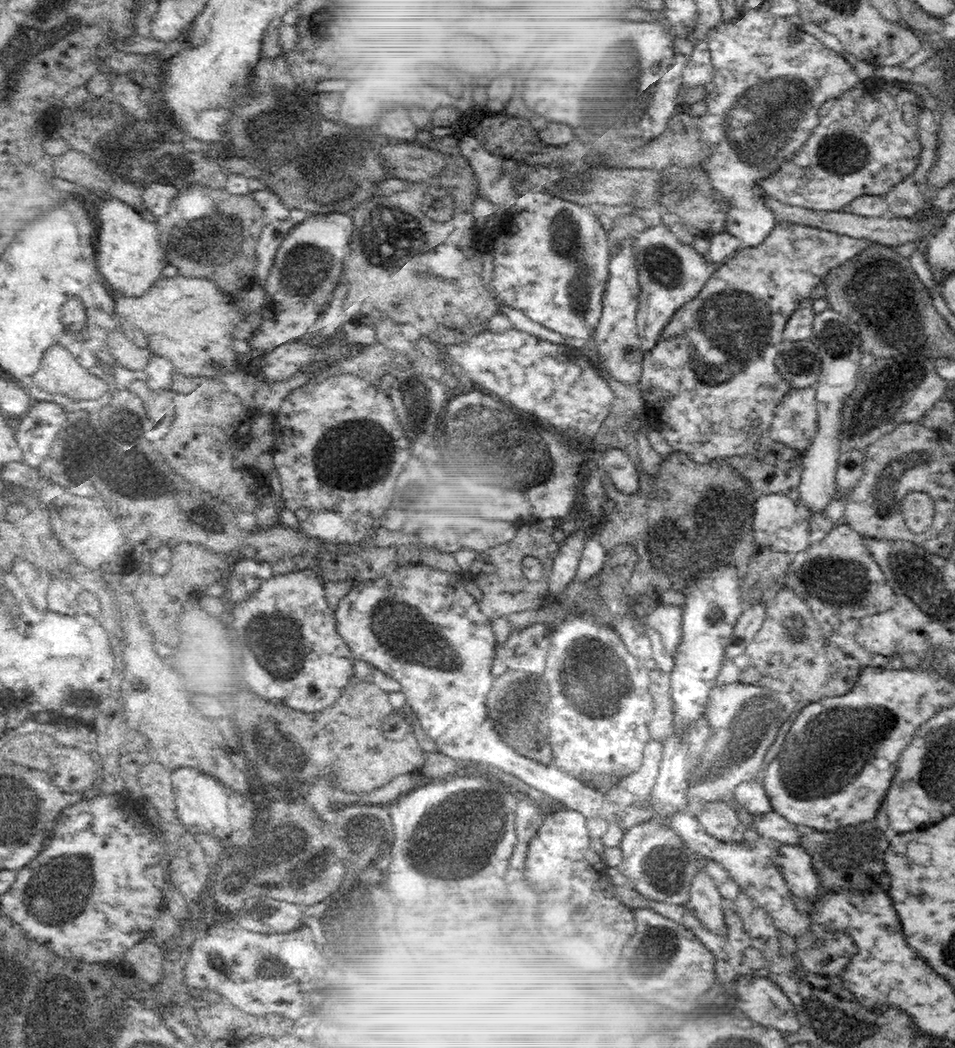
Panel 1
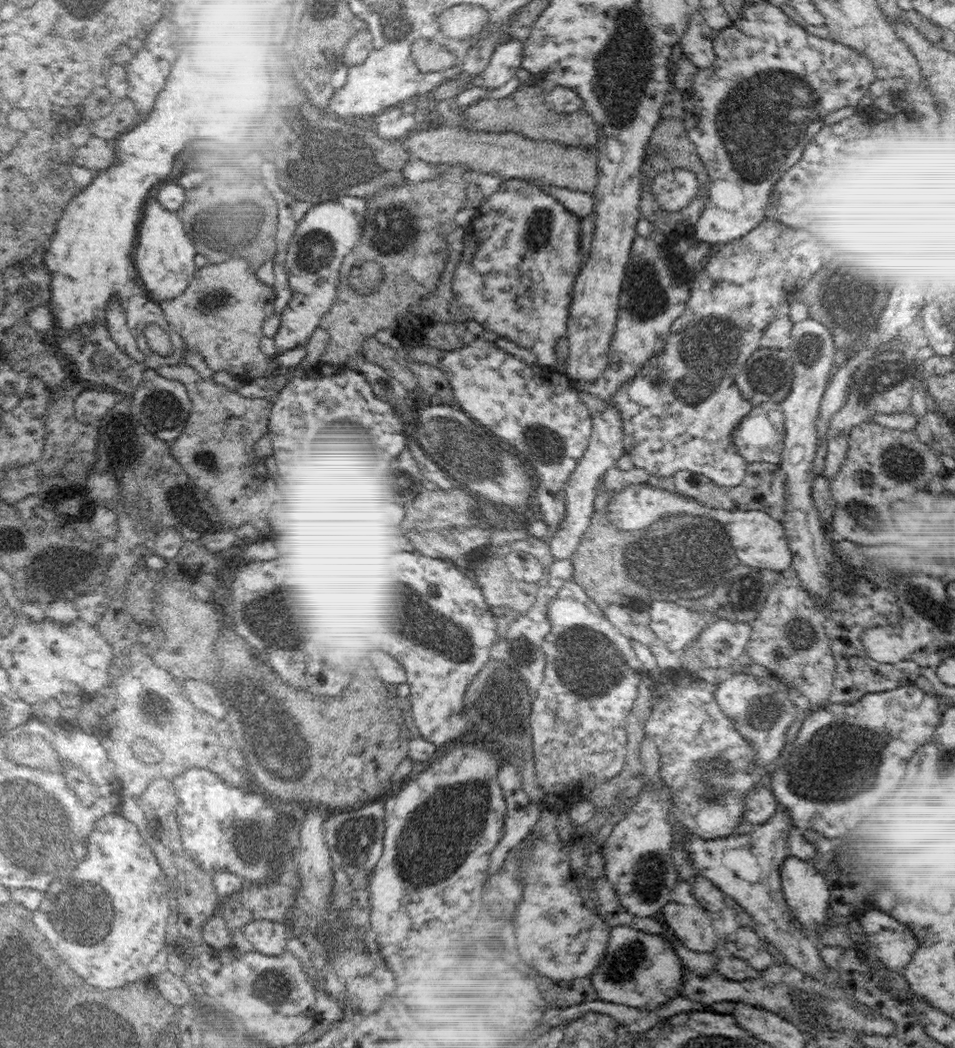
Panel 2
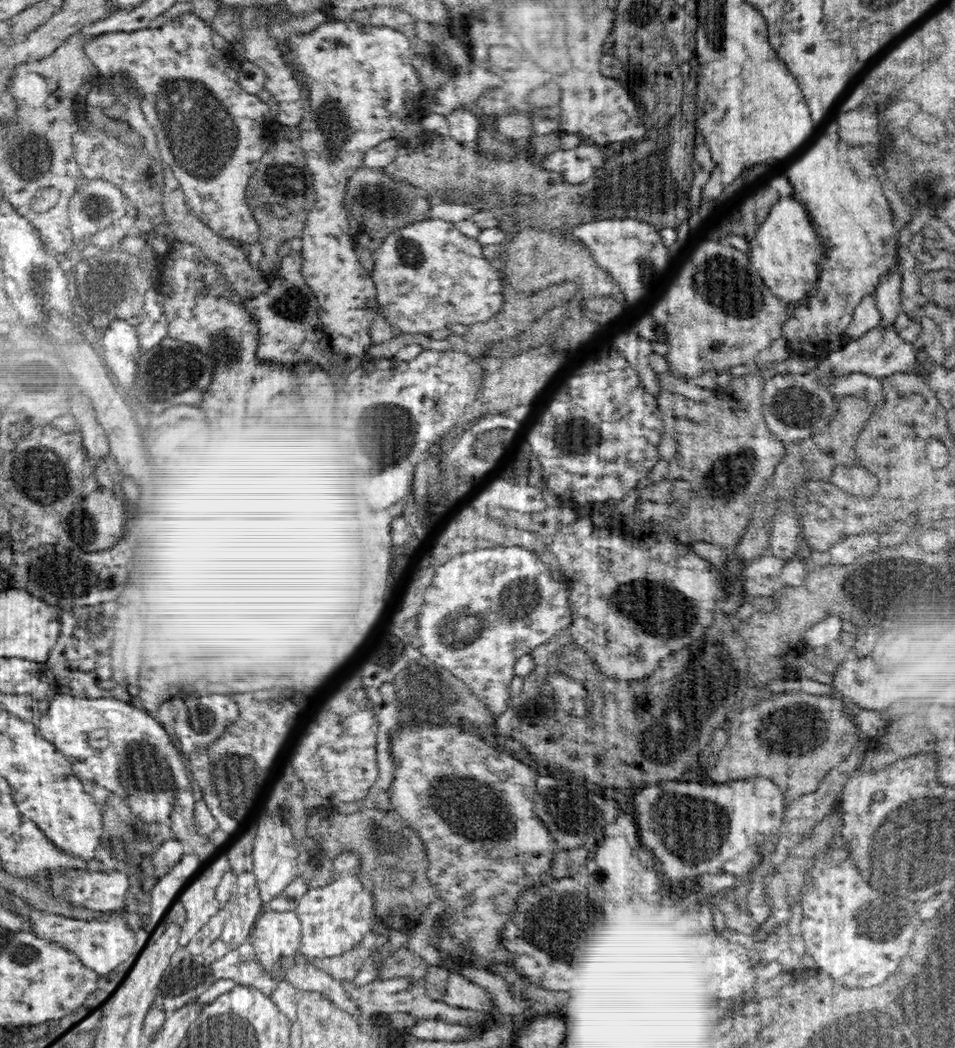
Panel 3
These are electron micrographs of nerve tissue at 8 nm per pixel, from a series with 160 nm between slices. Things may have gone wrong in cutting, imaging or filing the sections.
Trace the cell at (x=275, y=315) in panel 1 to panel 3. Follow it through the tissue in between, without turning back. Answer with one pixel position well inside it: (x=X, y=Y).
(x=632, y=253)

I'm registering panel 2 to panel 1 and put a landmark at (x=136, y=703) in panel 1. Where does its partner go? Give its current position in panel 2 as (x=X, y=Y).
(x=131, y=700)

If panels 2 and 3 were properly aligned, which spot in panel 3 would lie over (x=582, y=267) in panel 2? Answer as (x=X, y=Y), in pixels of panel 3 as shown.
(x=358, y=271)

